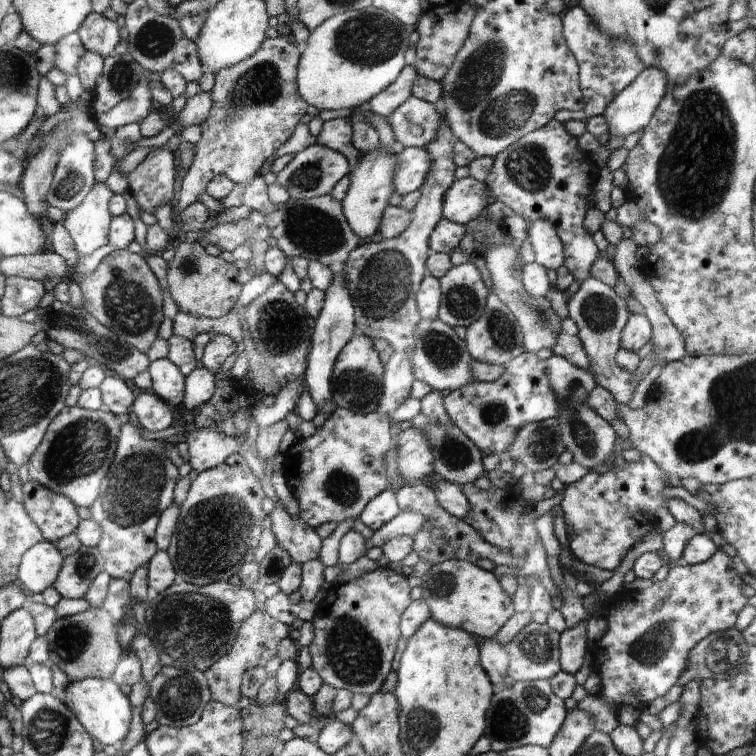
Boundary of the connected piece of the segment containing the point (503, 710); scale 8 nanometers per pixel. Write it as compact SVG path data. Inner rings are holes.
M550 680L516 681L514 686L503 686L496 692L494 699L491 701L491 709L486 712L484 736L490 740L492 751L498 753L527 745L548 748L553 742L554 736L558 734L558 730L562 727L566 716L565 701L555 696L554 690L551 689Z

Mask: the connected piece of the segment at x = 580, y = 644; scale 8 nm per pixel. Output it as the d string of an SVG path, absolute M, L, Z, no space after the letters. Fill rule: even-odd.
M583 618L578 626L570 627L564 633L560 634L559 652L562 654L563 672L576 675L578 670L583 666L584 656L588 651L588 619Z

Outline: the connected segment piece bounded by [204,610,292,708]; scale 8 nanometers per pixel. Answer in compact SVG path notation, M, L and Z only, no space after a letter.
M255 611L239 629L239 636L231 652L228 652L227 656L221 657L204 672L211 693L211 700L236 708L242 698L243 675L252 668L264 667L268 660L276 656L277 647L284 638L289 637L291 631L291 626L280 623L261 611Z

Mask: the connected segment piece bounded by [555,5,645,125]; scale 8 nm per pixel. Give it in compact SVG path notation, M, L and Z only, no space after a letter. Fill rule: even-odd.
M582 6L570 8L561 17L563 36L575 56L579 67L579 84L582 86L586 107L582 111L560 111L555 120L566 125L572 121L584 121L603 115L608 106L628 87L631 87L645 69L635 44L626 38L610 36Z

